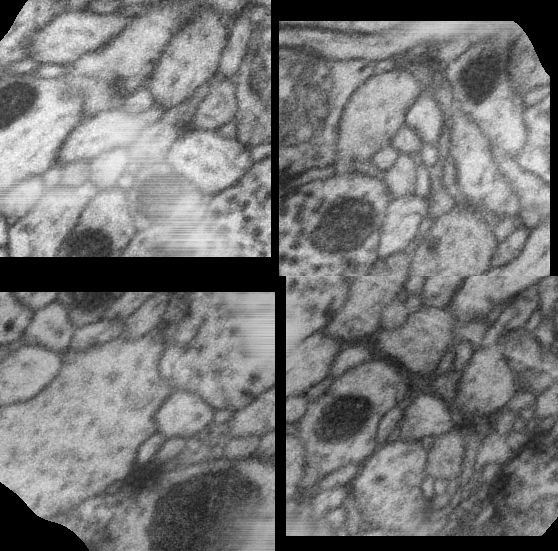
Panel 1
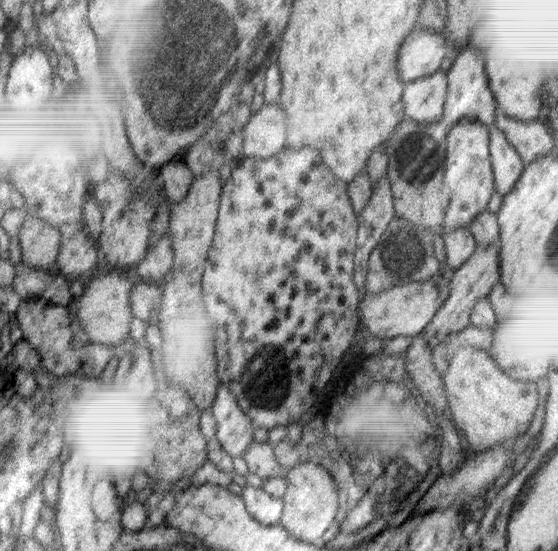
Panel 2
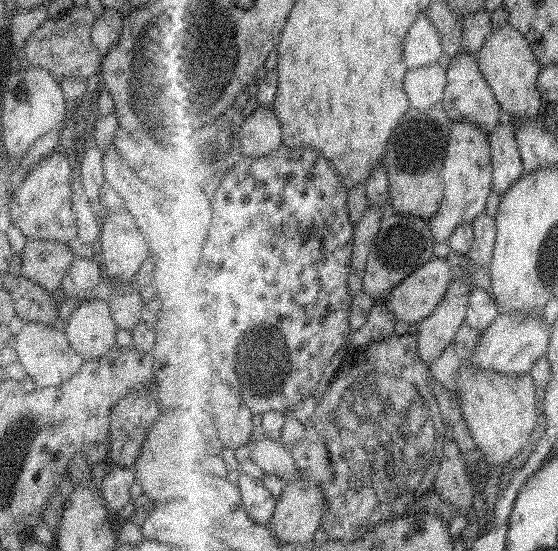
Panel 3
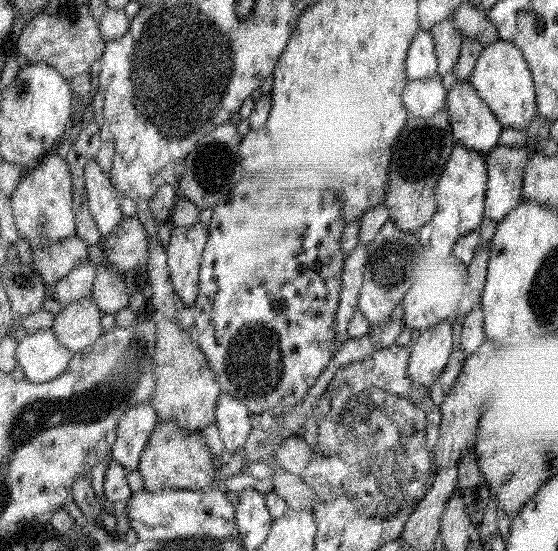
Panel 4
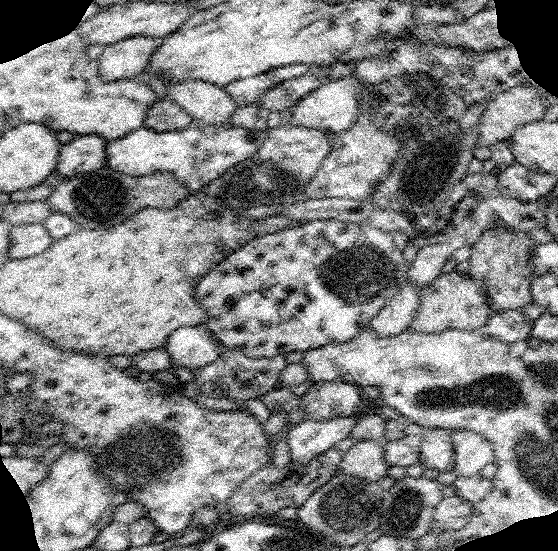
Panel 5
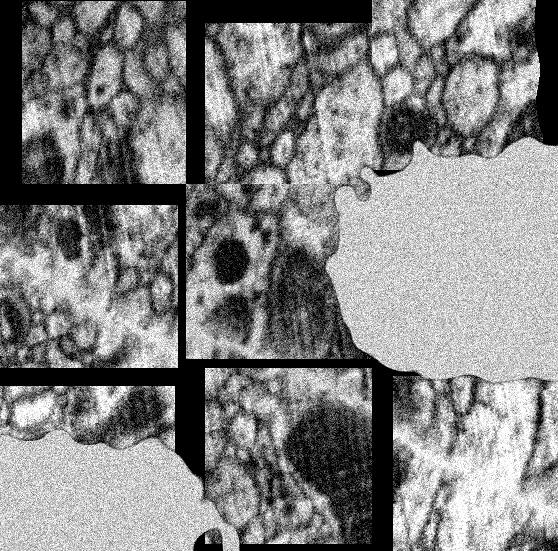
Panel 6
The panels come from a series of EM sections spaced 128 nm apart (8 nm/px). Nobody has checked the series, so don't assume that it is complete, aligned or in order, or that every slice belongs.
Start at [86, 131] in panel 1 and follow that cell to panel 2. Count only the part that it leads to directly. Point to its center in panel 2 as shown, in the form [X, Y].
[474, 281]

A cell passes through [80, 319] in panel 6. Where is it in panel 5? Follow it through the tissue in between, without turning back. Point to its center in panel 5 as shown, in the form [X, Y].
[365, 458]

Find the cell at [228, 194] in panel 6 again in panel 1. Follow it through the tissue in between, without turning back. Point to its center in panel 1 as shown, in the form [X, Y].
[182, 413]

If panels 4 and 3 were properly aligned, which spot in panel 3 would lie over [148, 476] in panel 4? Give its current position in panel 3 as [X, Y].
[149, 486]

